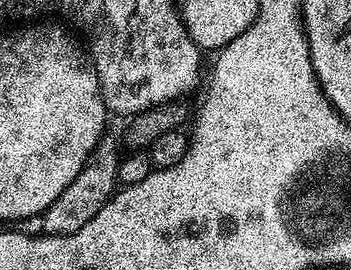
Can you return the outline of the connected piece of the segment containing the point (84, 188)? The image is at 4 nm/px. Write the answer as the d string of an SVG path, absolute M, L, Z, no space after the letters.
M104 132L97 147L89 155L86 165L77 175L77 179L73 179L73 183L69 183L69 187L65 187L65 191L61 191L61 195L57 195L57 199L53 199L51 206L41 214L41 229L44 234L81 231L81 227L85 227L85 223L89 223L89 219L93 219L93 215L101 211L104 203L115 196L119 185L121 137L120 134L118 137L111 132Z

